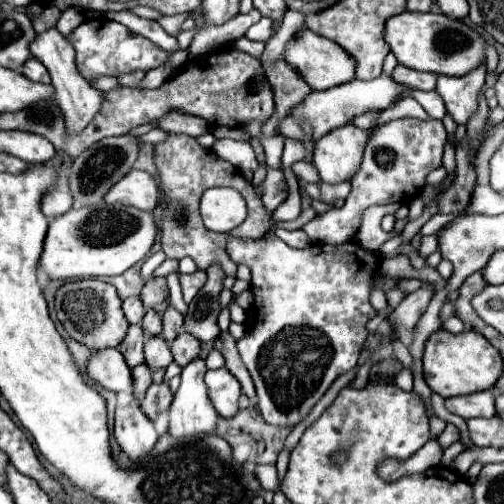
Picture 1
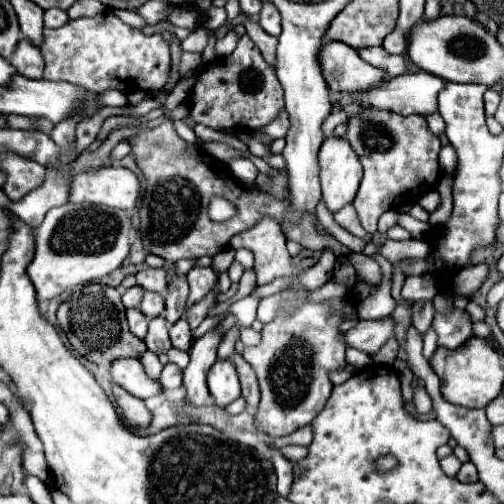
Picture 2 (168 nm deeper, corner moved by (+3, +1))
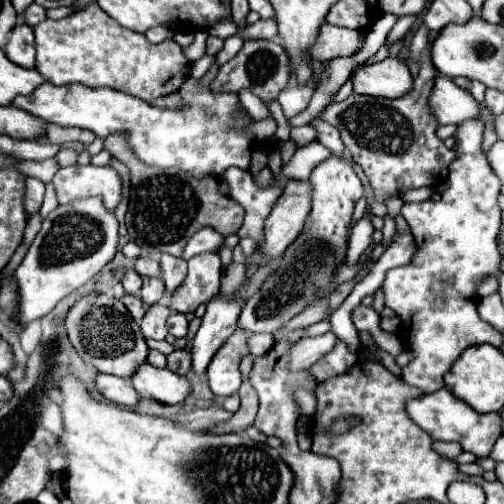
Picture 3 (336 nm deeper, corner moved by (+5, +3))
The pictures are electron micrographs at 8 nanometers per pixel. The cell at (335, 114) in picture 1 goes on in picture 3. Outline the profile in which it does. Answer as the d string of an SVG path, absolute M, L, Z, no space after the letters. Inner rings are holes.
M438 76L434 80L434 90L430 94L430 108L440 124L462 124L472 118L490 122L494 114L484 104L476 102L470 92L458 88L450 78Z

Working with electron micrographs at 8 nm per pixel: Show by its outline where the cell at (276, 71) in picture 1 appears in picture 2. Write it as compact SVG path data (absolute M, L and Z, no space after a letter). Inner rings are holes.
M244 22L246 26L246 34L250 36L250 40L260 48L264 60L272 66L276 66L276 46L278 46L278 38L266 34L258 22Z

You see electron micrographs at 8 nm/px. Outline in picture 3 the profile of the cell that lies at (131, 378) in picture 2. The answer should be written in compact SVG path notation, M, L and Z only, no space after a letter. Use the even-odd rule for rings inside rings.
M142 364L130 382L142 398L152 398L162 404L180 404L192 390L188 378L168 368L154 368L152 364Z

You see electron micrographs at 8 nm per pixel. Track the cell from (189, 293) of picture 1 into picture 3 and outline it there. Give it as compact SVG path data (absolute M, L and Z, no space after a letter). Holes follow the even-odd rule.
M206 252L188 260L186 280L168 296L168 308L174 312L194 312L200 304L208 302L220 292L220 256Z

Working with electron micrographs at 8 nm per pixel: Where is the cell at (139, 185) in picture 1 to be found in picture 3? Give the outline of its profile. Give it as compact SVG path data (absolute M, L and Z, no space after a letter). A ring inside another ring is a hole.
M66 166L56 172L52 184L60 204L70 204L76 198L100 196L106 208L114 210L122 194L120 176L110 166Z

